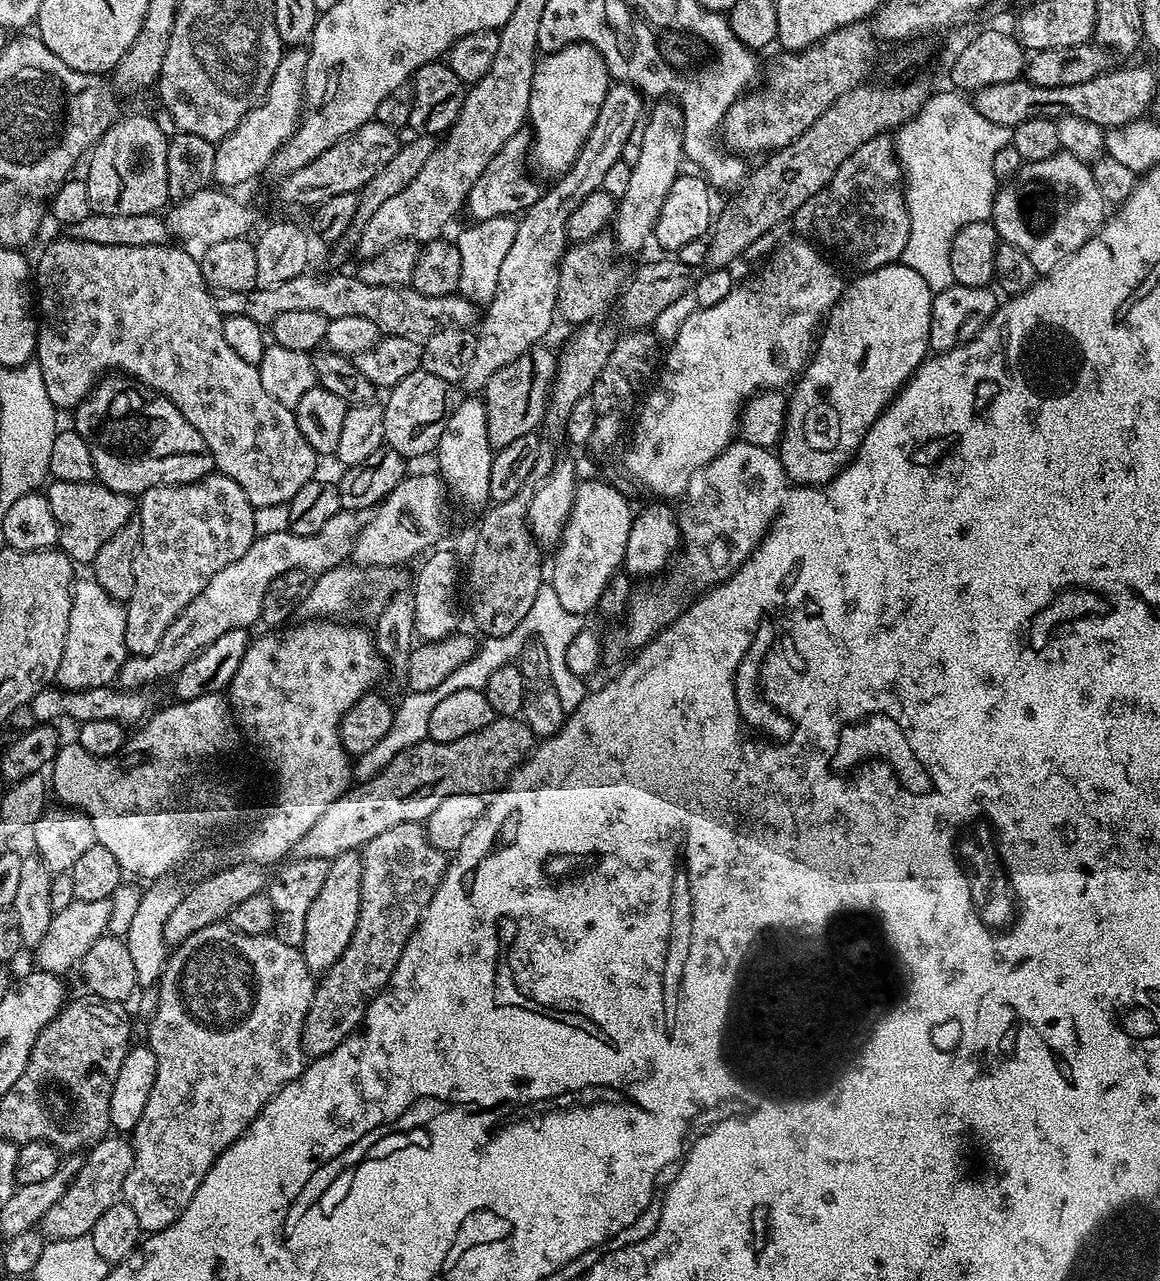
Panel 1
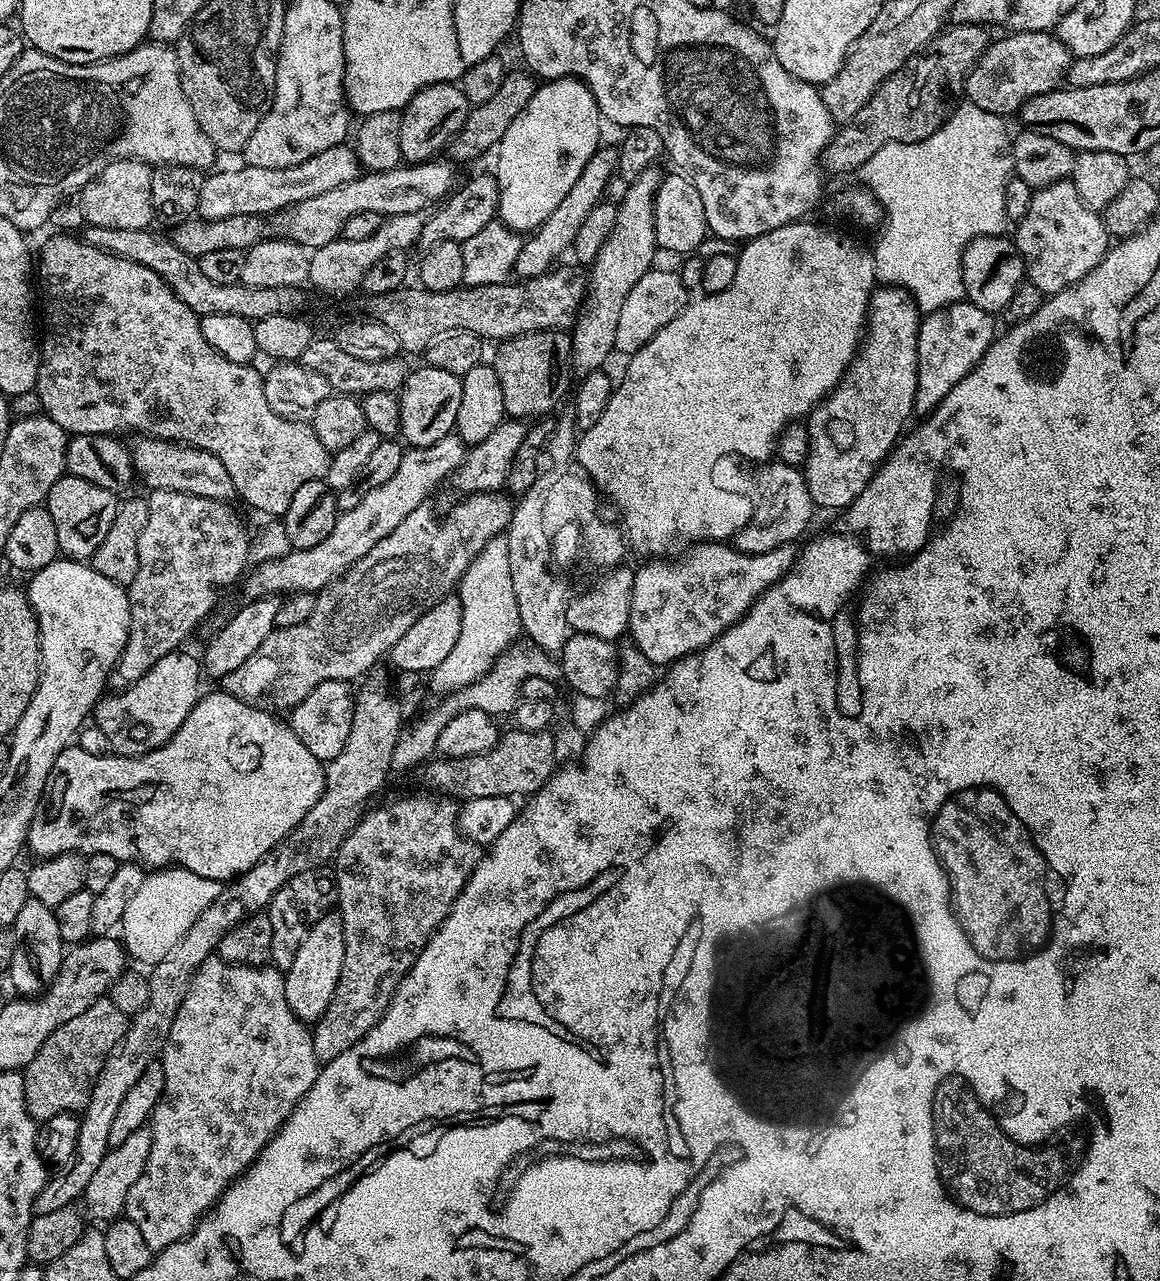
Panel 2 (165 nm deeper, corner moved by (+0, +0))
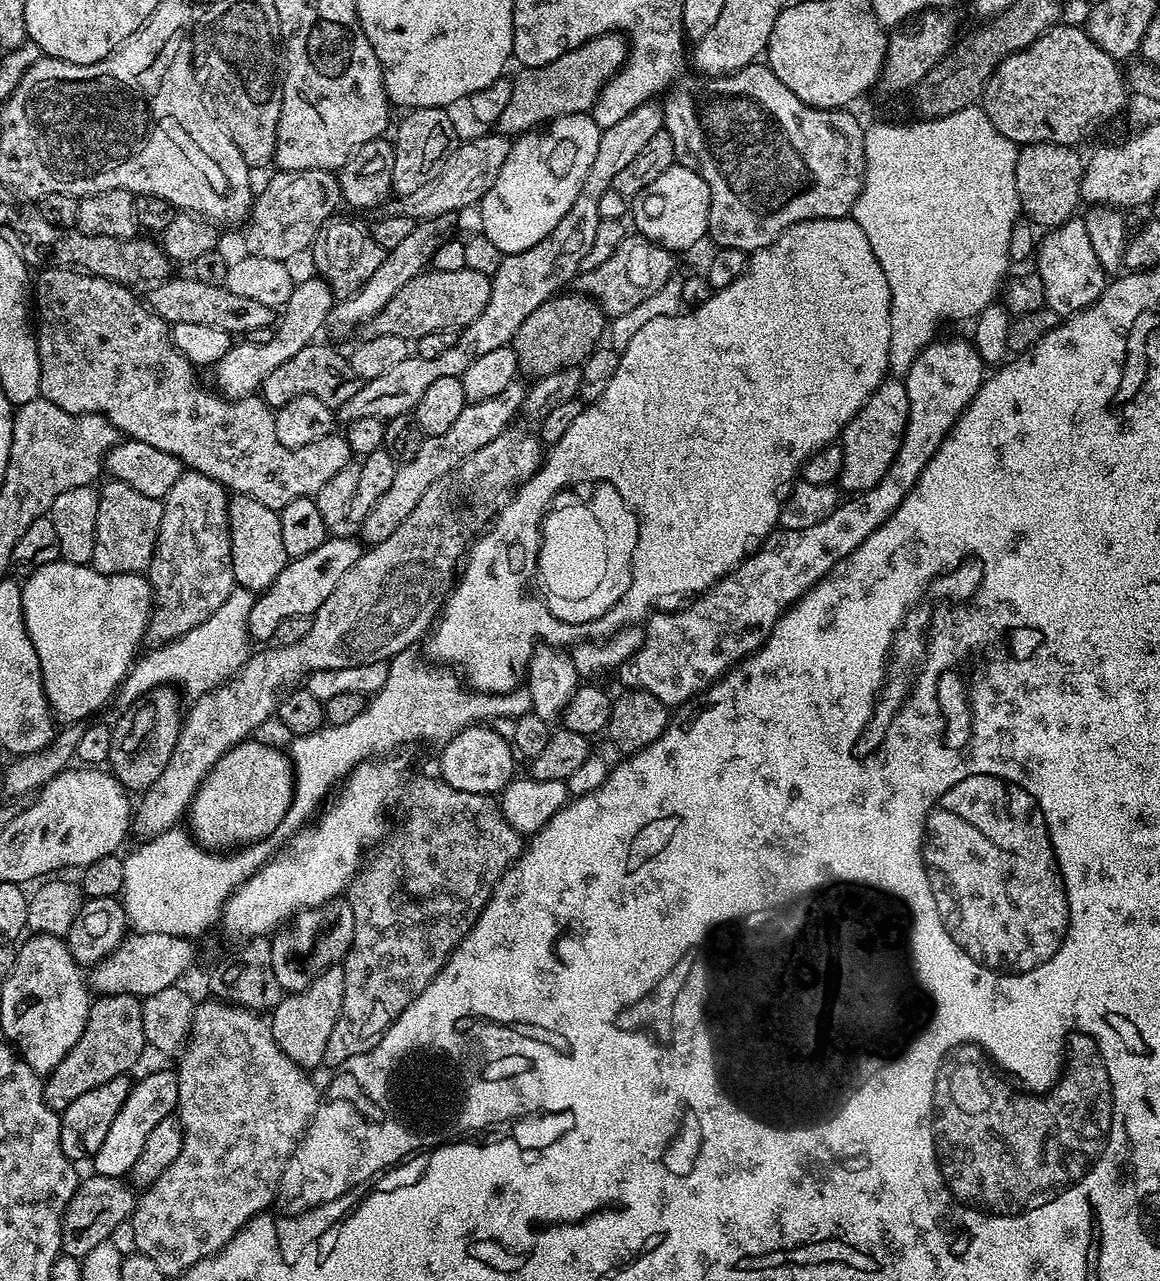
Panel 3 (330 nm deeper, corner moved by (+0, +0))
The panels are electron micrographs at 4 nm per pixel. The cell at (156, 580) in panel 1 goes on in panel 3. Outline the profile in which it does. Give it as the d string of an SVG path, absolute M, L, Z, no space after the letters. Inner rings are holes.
M186 470L170 486L170 494L164 496L162 526L156 539L156 549L146 573L152 588L152 617L148 620L146 640L149 645L159 646L176 640L182 634L202 626L226 598L230 598L233 588L237 587L232 569L232 539L228 529L229 493L224 485L206 474Z

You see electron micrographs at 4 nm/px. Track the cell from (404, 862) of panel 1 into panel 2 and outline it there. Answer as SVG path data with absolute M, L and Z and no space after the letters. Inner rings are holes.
M427 794L428 796L400 796L397 800L392 800L389 804L384 804L381 808L365 811L360 817L359 824L352 829L351 834L340 844L339 850L334 857L334 879L336 881L336 898L338 901L338 914L342 918L342 930L344 931L344 957L342 958L342 974L338 978L338 986L334 990L334 998L330 998L330 1006L320 1015L320 1019L315 1021L311 1029L312 1045L317 1061L327 1062L338 1058L342 1050L350 1050L350 1046L357 1044L359 1040L372 1029L382 1018L382 1014L390 1006L392 996L396 988L402 982L402 978L408 969L414 966L418 954L426 946L428 939L436 932L436 927L448 917L448 912L452 909L452 904L458 898L458 894L466 886L468 875L478 866L482 855L481 845L470 842L460 832L456 826L456 814L458 804L451 795L448 794Z

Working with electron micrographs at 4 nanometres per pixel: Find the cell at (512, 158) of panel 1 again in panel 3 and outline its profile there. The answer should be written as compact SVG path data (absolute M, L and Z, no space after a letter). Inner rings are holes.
M432 218L417 223L416 228L410 230L409 236L401 244L387 249L382 266L378 266L378 270L374 270L370 282L366 282L362 286L362 290L358 290L350 298L333 305L329 311L327 327L329 329L352 327L352 329L355 329L364 324L374 314L378 314L378 310L382 310L382 306L386 306L386 302L390 302L390 298L394 298L394 294L398 290L402 290L402 286L406 286L406 282L410 282L410 278L414 278L425 271L432 263L432 255L438 243L436 224L437 221Z

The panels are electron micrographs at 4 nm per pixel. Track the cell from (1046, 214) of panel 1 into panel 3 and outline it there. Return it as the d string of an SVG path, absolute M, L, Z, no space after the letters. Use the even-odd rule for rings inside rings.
M1073 218L1057 228L1045 231L1038 240L1035 262L1035 275L1042 278L1044 303L1061 318L1073 316L1075 312L1089 308L1106 287L1105 270L1094 254L1083 219Z

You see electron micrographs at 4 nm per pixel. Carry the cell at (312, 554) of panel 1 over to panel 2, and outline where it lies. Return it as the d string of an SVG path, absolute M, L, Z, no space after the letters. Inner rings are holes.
M455 434L438 438L434 446L409 447L402 463L398 465L398 474L366 493L354 510L340 512L334 522L334 530L330 530L330 534L326 534L318 546L293 550L277 560L265 560L263 564L255 565L243 581L245 597L259 598L294 592L319 593L331 580L354 566L354 562L370 554L370 550L374 550L374 546L378 546L378 542L382 542L382 538L386 538L394 526L404 521L406 514L425 503L429 499L428 494L443 480L445 483L458 466L462 466L465 455L466 445Z

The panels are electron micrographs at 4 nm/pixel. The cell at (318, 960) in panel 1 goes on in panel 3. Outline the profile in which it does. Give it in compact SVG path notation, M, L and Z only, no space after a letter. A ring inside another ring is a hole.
M329 966L319 972L313 980L307 981L299 992L285 995L277 1008L270 1013L272 1033L280 1049L298 1067L305 1070L321 1067L326 1054L326 1042L338 1022L342 1010L342 990L344 989L344 969Z

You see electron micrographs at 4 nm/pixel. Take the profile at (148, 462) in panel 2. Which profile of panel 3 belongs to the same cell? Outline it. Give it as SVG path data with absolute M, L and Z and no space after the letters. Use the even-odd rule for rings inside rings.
M233 495L228 501L228 529L232 539L232 569L237 585L253 594L265 592L274 582L274 578L282 574L290 559L286 554L286 546L282 546L282 522L279 511L270 506L262 506L262 502L249 496Z

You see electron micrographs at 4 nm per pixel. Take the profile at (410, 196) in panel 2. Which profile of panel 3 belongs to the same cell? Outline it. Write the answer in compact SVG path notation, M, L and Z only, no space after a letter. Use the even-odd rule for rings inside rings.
M493 134L493 136L476 136L459 145L456 153L446 162L446 166L438 174L434 182L422 186L414 194L403 197L403 215L423 222L429 218L441 218L447 212L460 212L463 208L479 205L480 199L498 182L498 174L502 165L510 154L513 141L507 136Z

